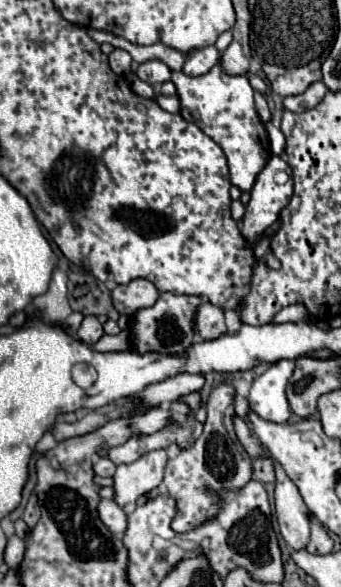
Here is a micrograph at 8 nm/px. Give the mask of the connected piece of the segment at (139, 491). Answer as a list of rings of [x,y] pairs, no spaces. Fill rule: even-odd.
[[[151,451],[145,457],[137,459],[131,465],[119,465],[113,475],[115,503],[125,507],[127,503],[135,503],[141,495],[155,489],[163,479],[163,469],[167,463],[167,451]]]

